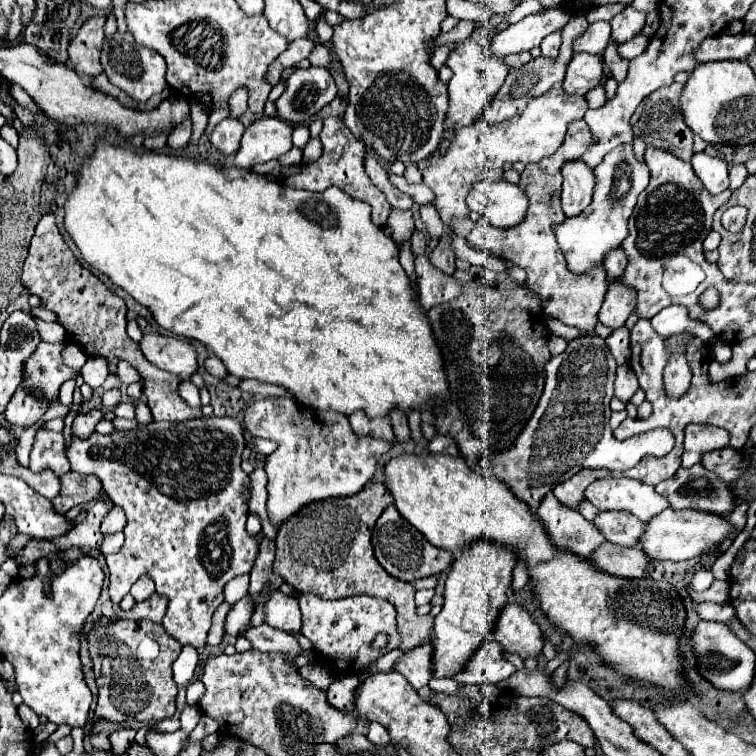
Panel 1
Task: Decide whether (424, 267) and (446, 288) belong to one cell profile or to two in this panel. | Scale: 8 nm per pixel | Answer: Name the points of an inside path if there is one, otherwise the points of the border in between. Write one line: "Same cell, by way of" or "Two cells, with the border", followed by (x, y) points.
Same cell, by way of (449, 286)

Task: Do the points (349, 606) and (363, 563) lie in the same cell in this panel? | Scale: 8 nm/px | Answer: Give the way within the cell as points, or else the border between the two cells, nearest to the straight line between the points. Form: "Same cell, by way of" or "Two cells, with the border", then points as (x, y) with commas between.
Two cells, with the border (312, 593), (312, 595), (317, 595), (327, 600), (336, 600), (356, 595), (369, 595), (386, 599), (386, 601), (392, 602), (392, 605)

